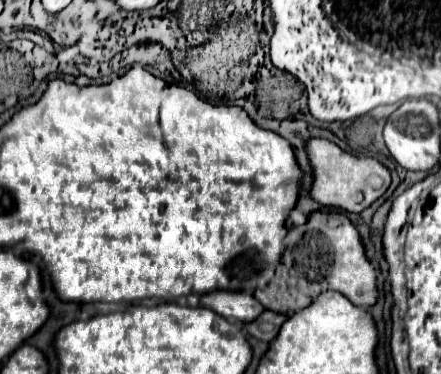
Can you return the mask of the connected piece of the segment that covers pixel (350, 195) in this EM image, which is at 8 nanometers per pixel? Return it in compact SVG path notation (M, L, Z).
M310 139L308 141L308 155L314 165L314 187L312 197L320 205L338 207L348 213L362 213L366 207L370 207L376 199L380 199L386 189L392 183L392 173L386 165L372 157L356 157L344 149L340 149L336 143L328 139Z

